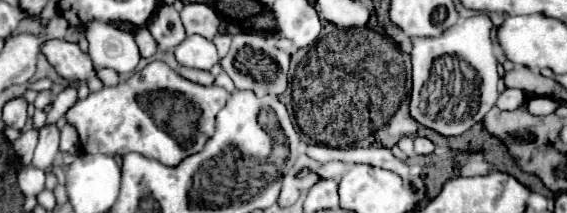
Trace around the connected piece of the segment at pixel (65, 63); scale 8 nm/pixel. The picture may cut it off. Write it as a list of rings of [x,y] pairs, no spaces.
[[[45,39],[41,43],[41,53],[47,61],[57,69],[57,73],[65,79],[79,79],[81,83],[89,83],[91,91],[101,89],[101,81],[95,77],[93,63],[87,53],[79,49],[79,45],[69,43],[65,39]]]

